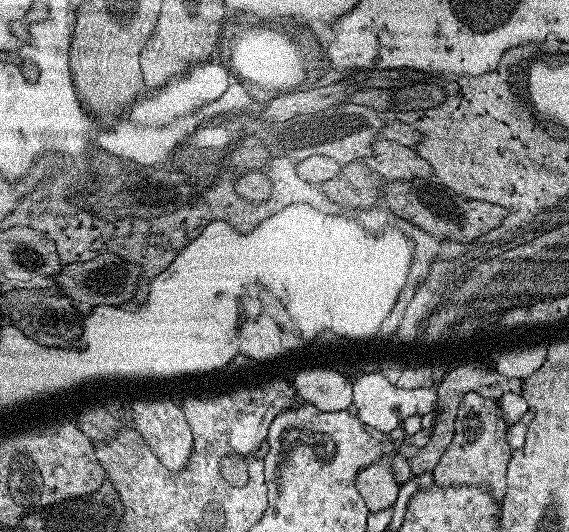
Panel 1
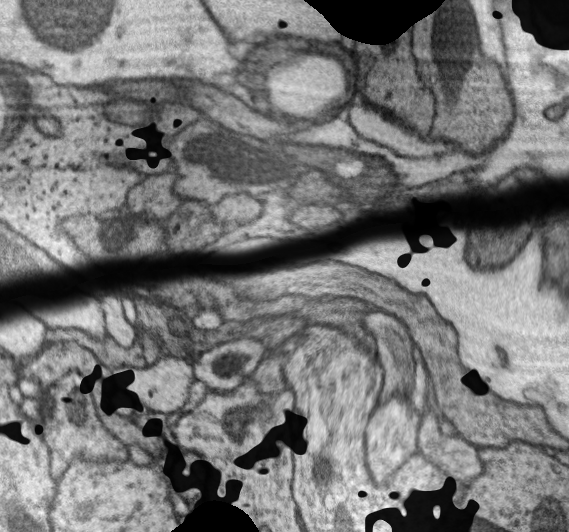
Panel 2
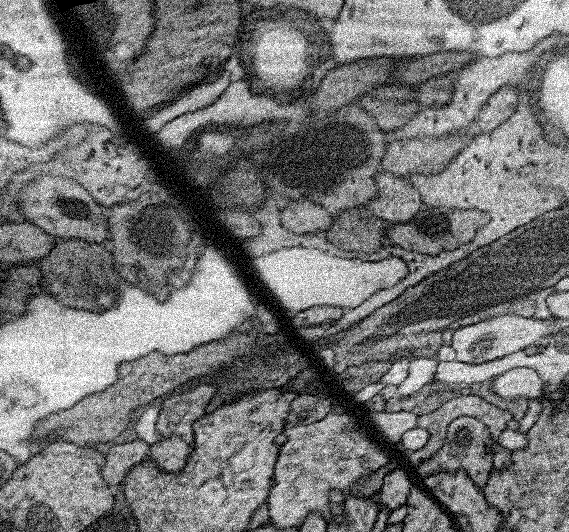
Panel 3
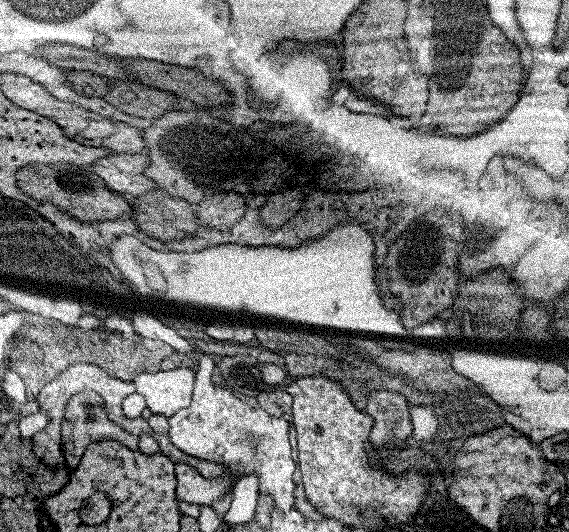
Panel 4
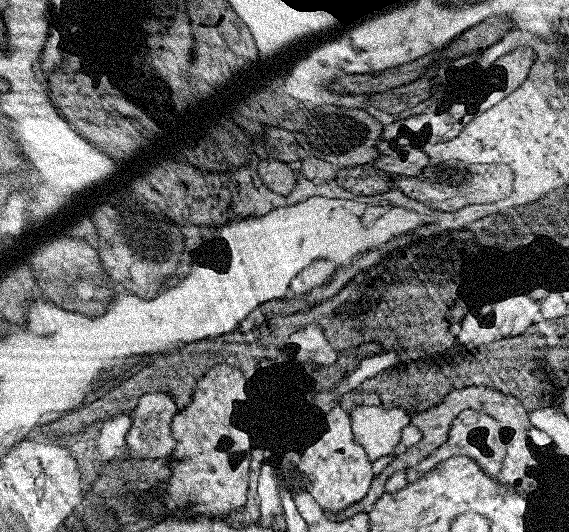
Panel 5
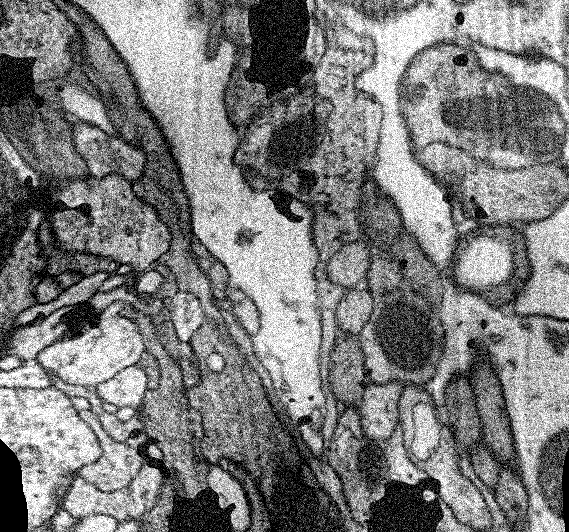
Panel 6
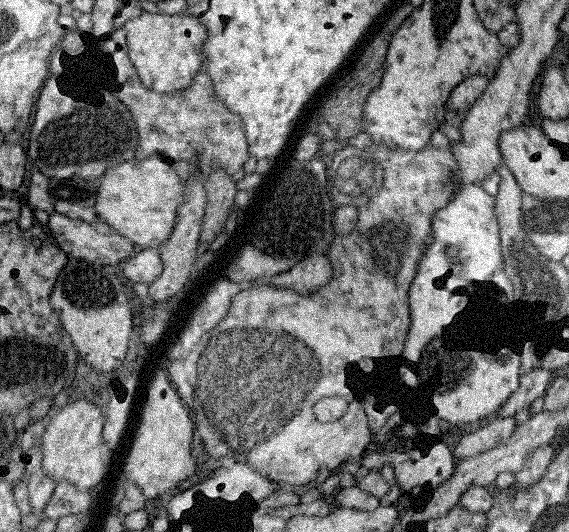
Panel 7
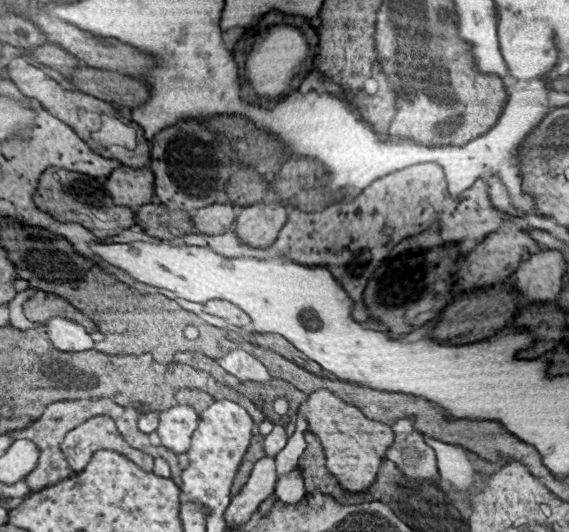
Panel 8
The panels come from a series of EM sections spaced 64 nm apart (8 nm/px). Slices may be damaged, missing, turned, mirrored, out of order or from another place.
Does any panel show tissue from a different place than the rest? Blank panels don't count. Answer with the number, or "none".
7

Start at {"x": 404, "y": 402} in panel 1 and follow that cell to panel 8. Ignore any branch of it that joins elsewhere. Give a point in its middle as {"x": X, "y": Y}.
{"x": 176, "y": 424}

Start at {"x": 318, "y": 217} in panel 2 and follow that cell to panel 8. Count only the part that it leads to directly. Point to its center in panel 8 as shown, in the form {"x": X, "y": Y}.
{"x": 255, "y": 228}

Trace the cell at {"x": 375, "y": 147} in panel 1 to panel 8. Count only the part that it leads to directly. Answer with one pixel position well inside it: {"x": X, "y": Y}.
{"x": 126, "y": 187}

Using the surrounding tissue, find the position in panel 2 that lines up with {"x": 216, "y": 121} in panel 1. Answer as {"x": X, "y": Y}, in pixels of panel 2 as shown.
{"x": 364, "y": 153}

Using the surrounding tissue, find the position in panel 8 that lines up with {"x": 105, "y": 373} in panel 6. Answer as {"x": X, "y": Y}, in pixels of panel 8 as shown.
{"x": 195, "y": 440}

